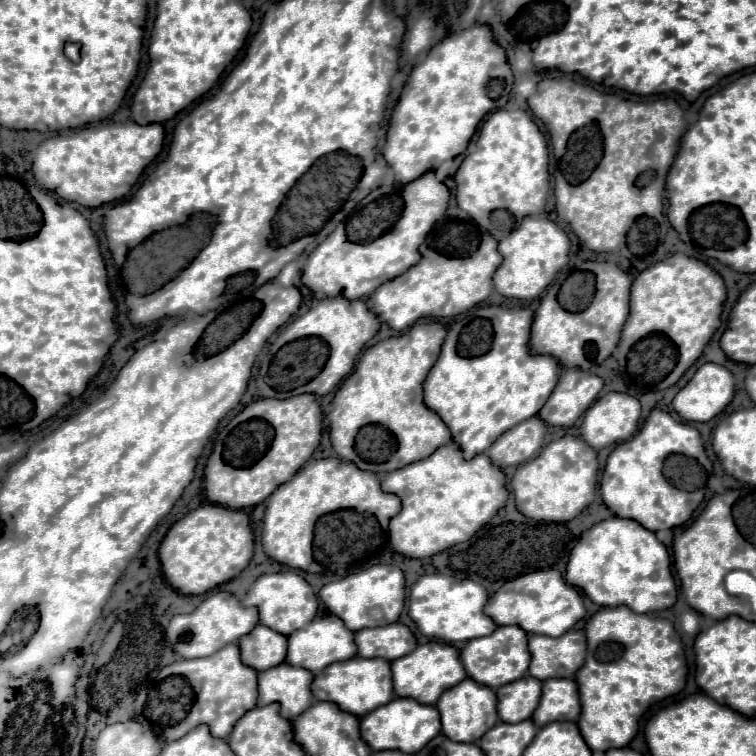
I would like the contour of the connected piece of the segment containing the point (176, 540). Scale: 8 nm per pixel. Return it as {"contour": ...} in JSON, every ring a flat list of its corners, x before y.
{"contour":[[203,504,175,522,159,546,159,560,171,586,181,594,205,594,235,578,253,556,249,514,219,504]]}

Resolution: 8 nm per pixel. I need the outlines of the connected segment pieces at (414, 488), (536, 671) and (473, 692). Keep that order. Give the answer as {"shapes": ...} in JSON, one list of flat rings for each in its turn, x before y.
{"shapes":[[[457,442,437,448,437,452,425,460,387,472,381,478,381,488,397,494,403,502,401,512,389,524,389,534,393,550,409,558,427,558,459,542,467,542,509,498,503,470,497,468,487,454,465,460]],[[569,630,563,636,529,636,531,666,529,674,537,680,573,678,585,662,587,640,579,630]],[[465,678,457,686,445,690,437,702,437,710,441,714,443,734,457,742,477,742,489,728,493,728,499,722,495,690,477,684,473,678]]]}

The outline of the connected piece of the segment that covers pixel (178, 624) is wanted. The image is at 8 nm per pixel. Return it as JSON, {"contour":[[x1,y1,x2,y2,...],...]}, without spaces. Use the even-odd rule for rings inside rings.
{"contour":[[215,592,209,598,205,598,191,614,173,616,169,628,165,630,165,636,173,644,175,654,179,654,181,658,203,658,211,656,213,652,221,650,231,642,237,642,241,636,249,634,257,624,257,608,241,606,241,602,229,592]]}

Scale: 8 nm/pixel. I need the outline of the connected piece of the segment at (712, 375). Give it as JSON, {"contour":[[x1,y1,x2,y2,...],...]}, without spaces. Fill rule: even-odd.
{"contour":[[703,364,689,384,673,398,675,412,689,422,709,422,735,396,733,374,719,364]]}

